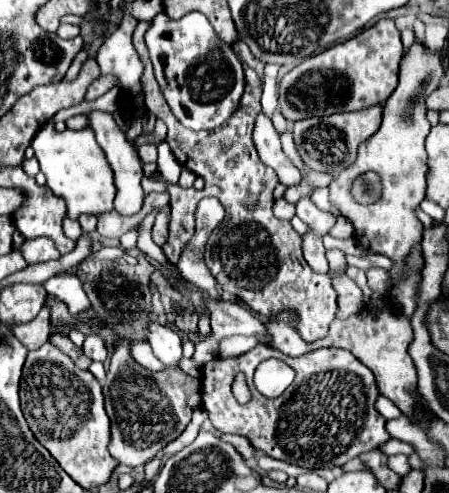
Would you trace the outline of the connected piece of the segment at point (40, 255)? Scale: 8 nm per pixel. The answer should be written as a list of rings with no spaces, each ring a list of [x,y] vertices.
[[[37,237],[37,239],[29,239],[23,243],[23,247],[19,249],[23,253],[23,257],[27,259],[27,263],[39,263],[39,261],[57,261],[61,257],[61,253],[57,251],[55,243],[47,237]]]

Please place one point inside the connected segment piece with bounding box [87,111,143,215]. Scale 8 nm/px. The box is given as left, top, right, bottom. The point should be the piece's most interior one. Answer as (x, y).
(127, 167)

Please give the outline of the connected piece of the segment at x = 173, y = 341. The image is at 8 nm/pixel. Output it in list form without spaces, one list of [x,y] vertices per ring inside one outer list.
[[[151,321],[149,329],[147,329],[147,339],[149,339],[149,345],[151,345],[155,357],[165,367],[177,367],[179,365],[179,361],[183,357],[183,349],[181,349],[183,341],[175,331],[159,325],[157,321]]]

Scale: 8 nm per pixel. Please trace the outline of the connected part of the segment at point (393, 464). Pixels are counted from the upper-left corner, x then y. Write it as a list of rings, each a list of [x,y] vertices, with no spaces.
[[[395,455],[395,457],[389,457],[387,461],[389,469],[395,471],[397,475],[403,475],[403,473],[409,473],[409,463],[407,463],[407,455]]]

